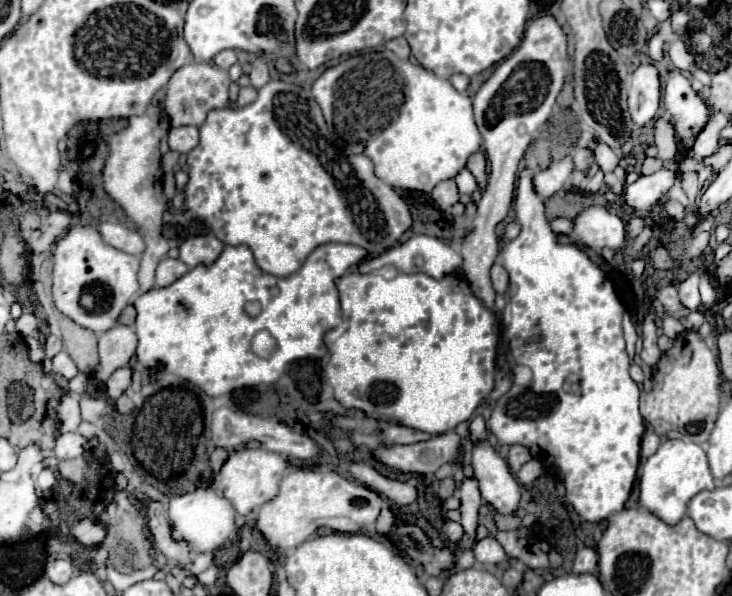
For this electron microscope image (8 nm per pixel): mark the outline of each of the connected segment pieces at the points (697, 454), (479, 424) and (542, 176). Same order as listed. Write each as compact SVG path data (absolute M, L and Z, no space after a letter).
M666 439L654 455L648 457L640 475L640 505L662 519L666 525L676 525L688 509L688 501L704 491L714 489L714 477L710 475L706 453L696 443L684 443L680 439Z
M476 415L476 417L470 421L468 433L470 433L470 441L484 441L484 439L486 439L488 427L486 427L486 421L484 421L482 415Z
M566 157L562 161L554 161L548 169L538 171L534 175L534 181L532 181L534 183L534 191L542 199L552 197L554 193L558 193L564 187L564 183L570 179L572 171L574 171L574 163L572 163L570 157Z

